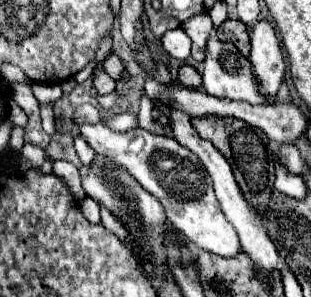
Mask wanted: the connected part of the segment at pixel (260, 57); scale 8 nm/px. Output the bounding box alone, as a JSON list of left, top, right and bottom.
[249,20,285,98]

